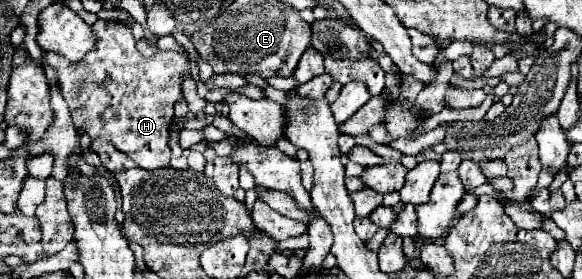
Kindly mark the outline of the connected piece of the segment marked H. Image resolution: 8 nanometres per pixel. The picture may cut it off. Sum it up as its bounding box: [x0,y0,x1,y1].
[42,19,190,167]

